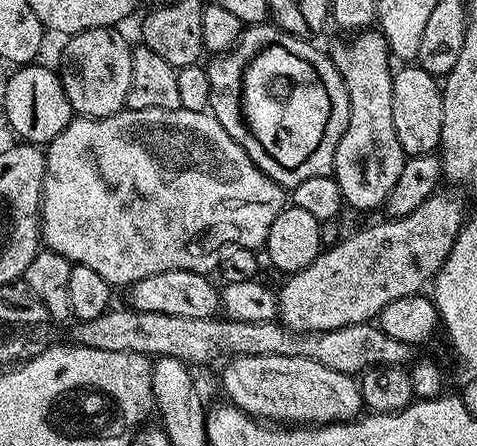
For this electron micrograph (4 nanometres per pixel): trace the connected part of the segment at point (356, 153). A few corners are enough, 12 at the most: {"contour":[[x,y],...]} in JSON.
{"contour":[[383,33],[330,49],[350,103],[332,172],[345,206],[385,204],[406,154],[394,135]]}

